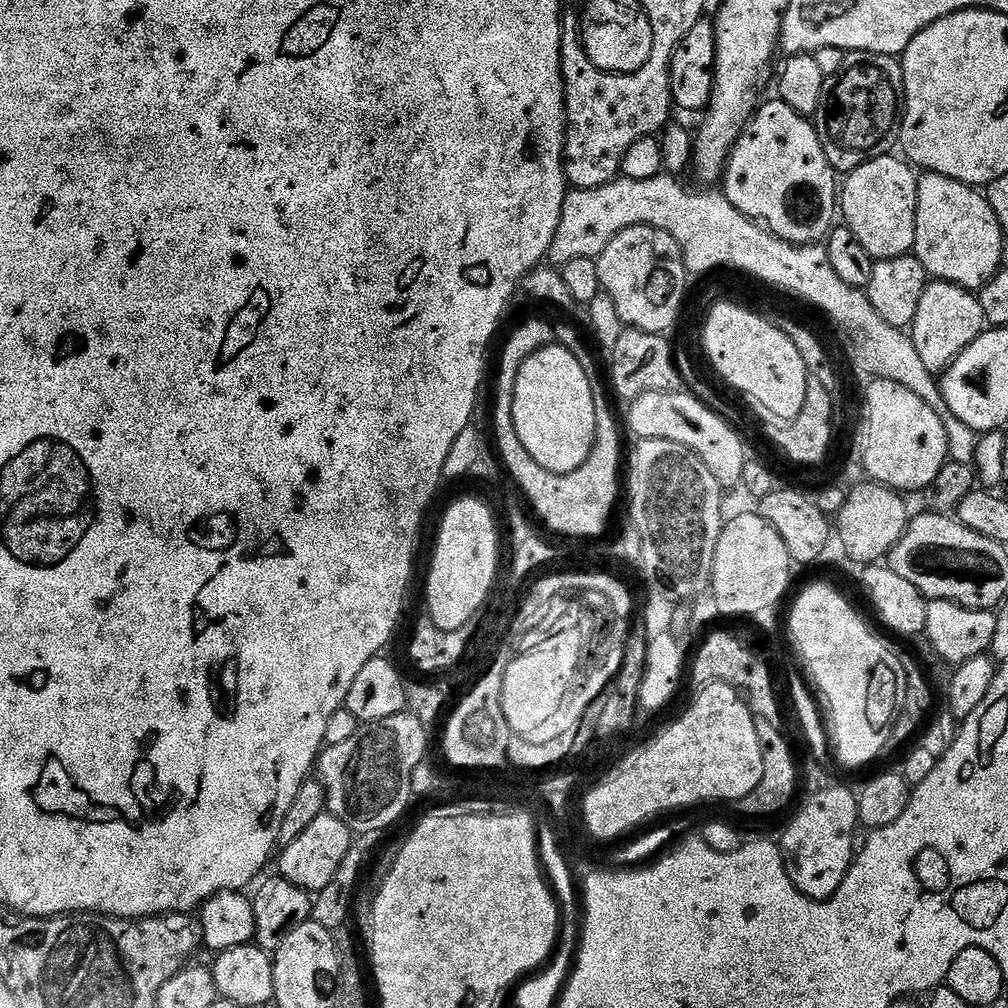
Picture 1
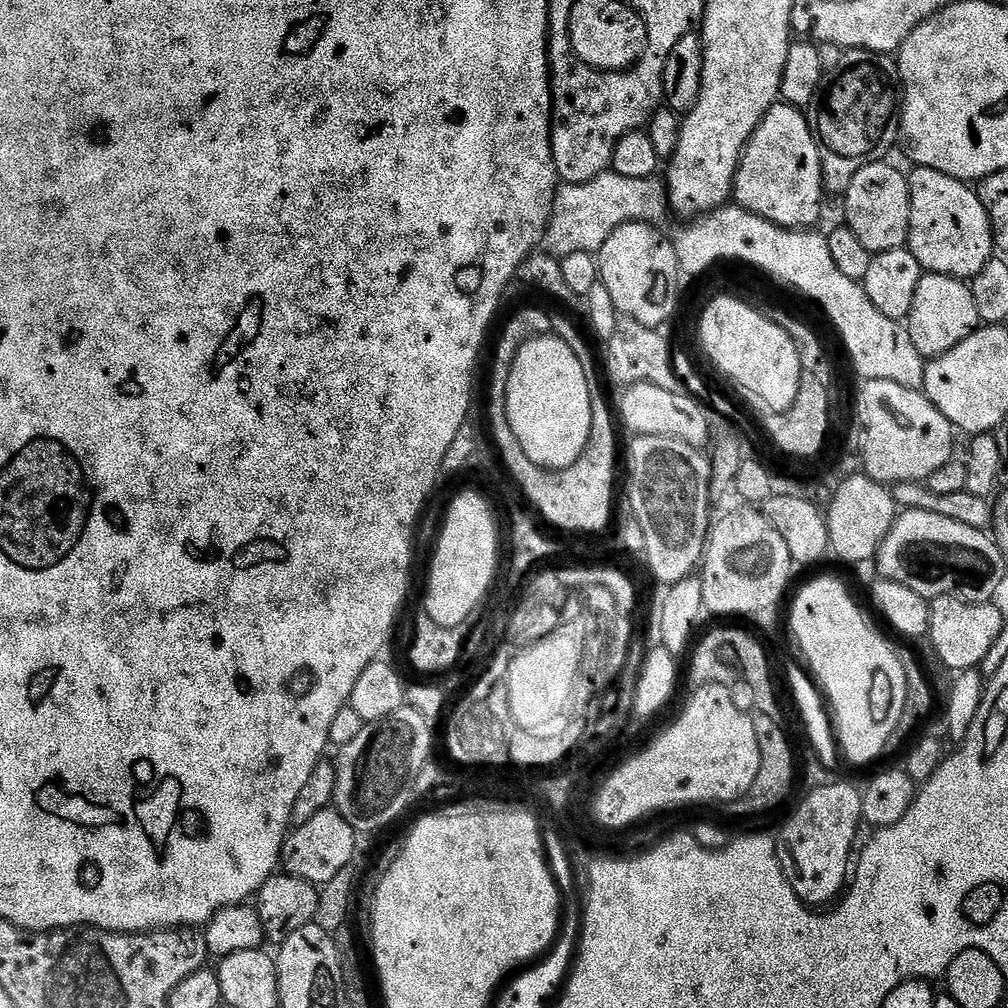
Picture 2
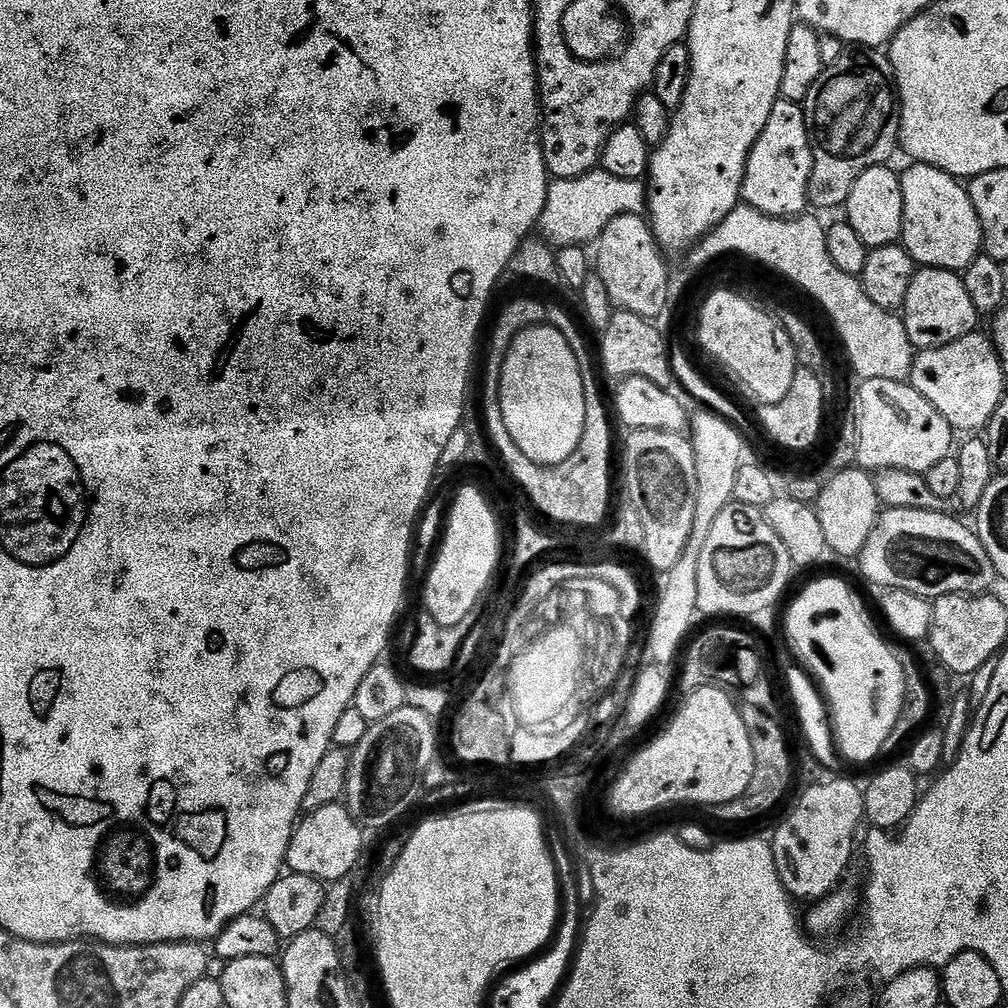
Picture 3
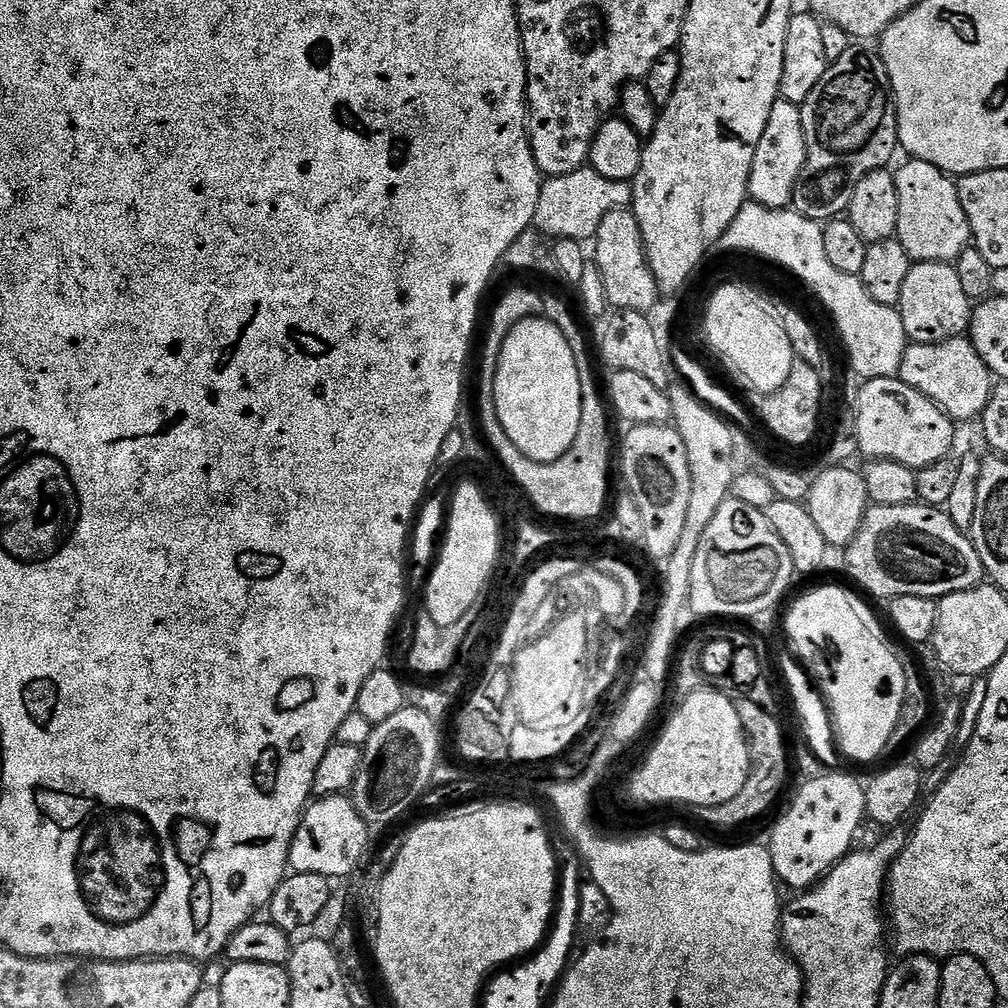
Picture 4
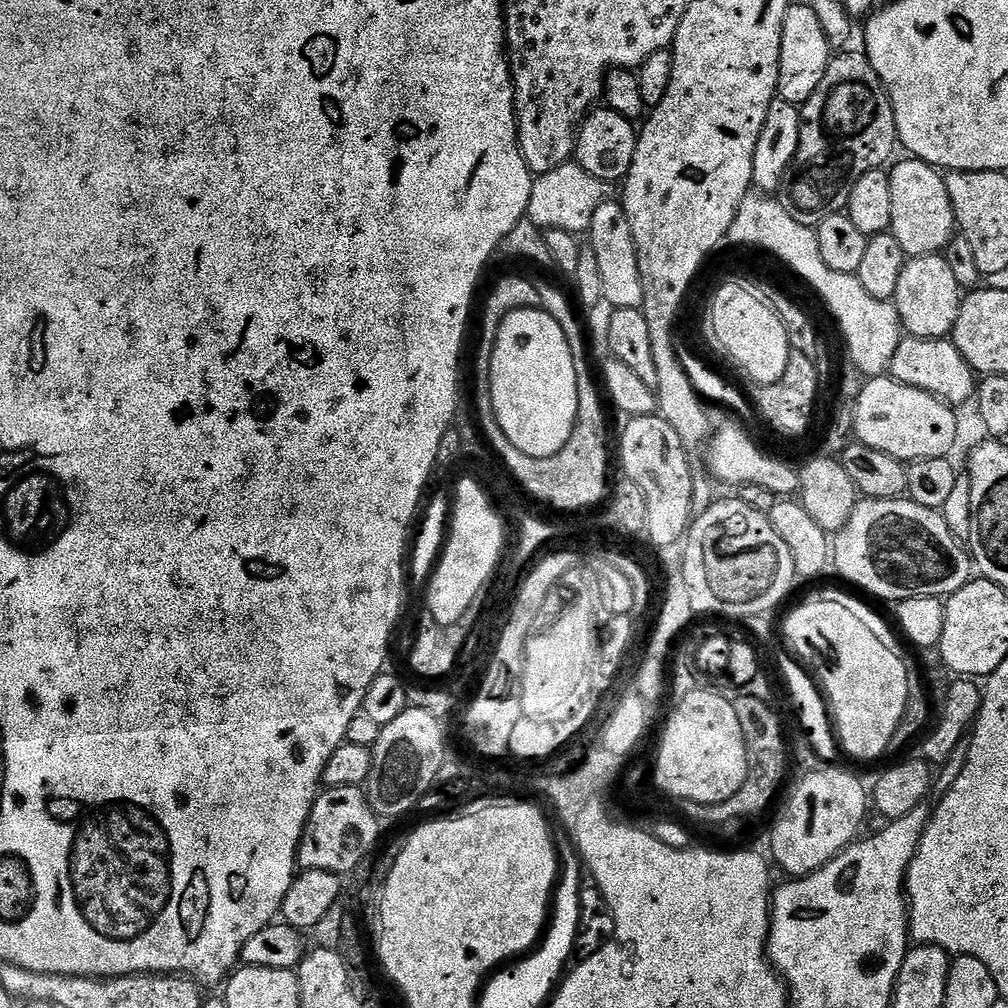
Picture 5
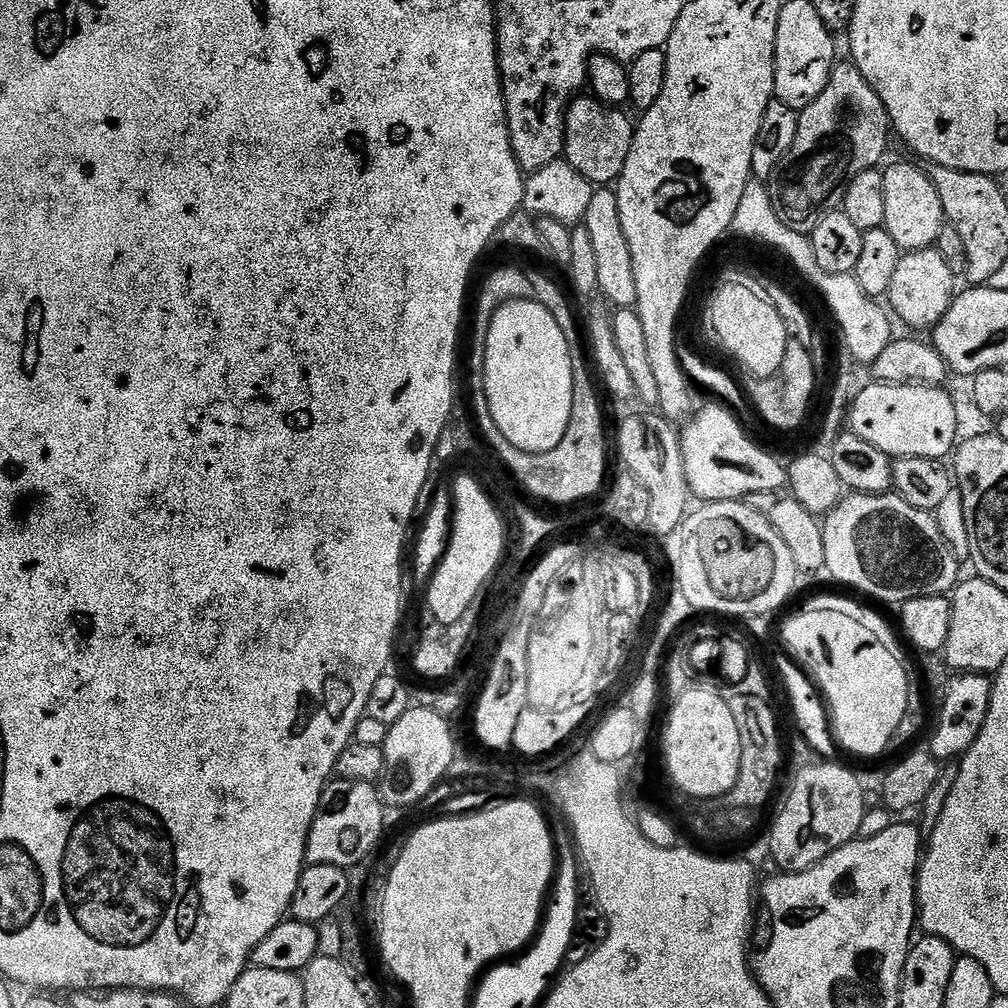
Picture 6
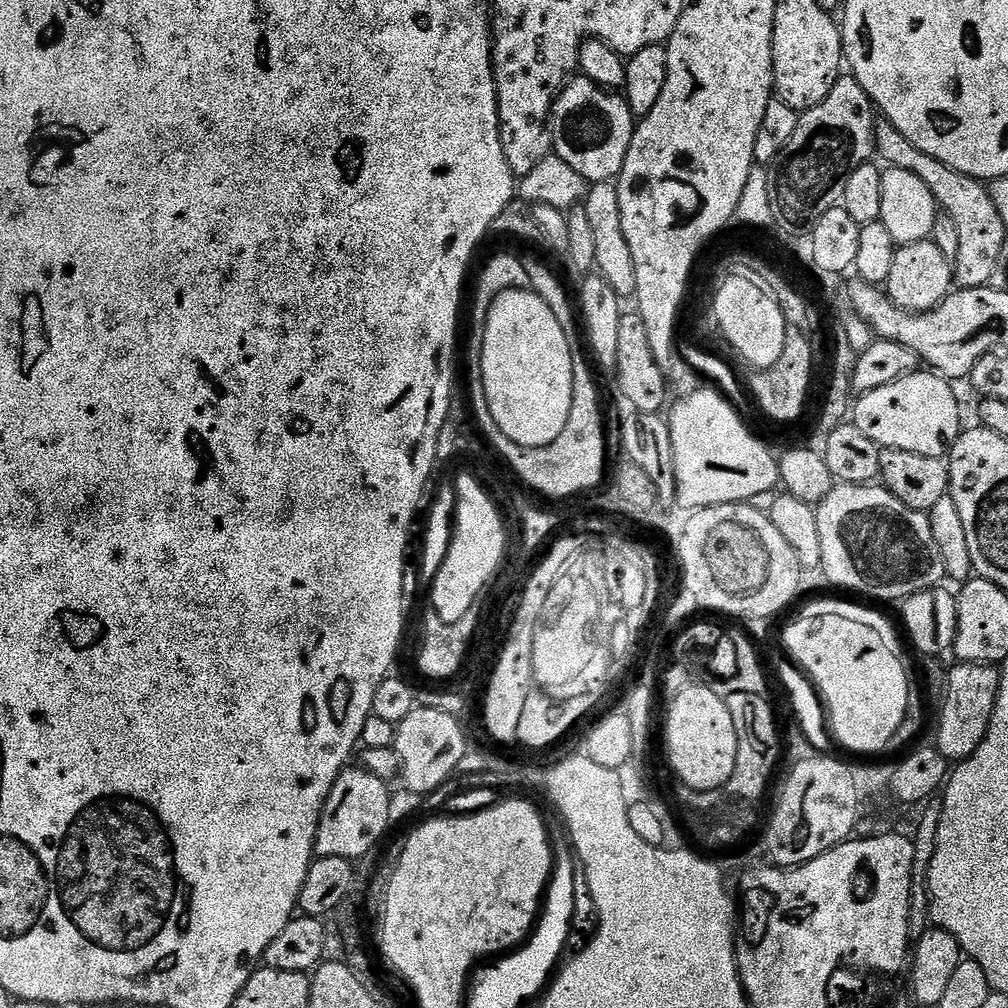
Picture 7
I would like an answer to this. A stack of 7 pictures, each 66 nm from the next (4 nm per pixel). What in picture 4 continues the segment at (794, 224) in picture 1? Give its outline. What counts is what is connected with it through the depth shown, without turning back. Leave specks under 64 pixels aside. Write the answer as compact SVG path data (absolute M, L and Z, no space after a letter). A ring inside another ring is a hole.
M786 99L774 102L774 110L770 110L770 119L766 122L766 130L762 130L762 139L758 141L758 150L754 150L754 166L748 179L748 195L753 201L767 208L787 208L792 202L792 191L804 169L806 162L806 134L802 130L802 114L800 105Z

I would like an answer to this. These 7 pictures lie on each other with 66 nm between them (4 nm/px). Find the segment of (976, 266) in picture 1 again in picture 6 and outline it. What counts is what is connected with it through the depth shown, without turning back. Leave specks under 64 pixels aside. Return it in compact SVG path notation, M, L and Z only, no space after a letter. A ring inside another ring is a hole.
M892 164L889 168L885 167L883 173L886 182L886 218L883 228L905 253L933 247L946 227L946 221L942 198L934 182L930 182L927 171L923 167L915 168L912 164Z

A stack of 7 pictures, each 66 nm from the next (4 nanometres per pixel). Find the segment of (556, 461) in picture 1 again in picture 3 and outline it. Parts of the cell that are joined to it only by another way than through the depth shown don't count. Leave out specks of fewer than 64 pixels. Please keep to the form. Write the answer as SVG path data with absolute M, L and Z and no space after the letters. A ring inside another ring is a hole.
M529 326L519 332L510 346L500 371L500 417L514 438L514 446L530 458L530 462L542 464L545 468L554 468L565 464L580 448L582 434L586 426L586 394L582 374L578 370L578 358L570 350L570 342L551 326Z

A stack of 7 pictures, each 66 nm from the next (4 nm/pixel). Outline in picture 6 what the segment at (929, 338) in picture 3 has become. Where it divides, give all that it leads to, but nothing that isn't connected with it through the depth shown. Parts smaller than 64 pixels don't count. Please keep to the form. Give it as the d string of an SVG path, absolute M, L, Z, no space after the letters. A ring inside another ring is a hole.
M935 247L923 248L920 252L901 255L898 271L894 273L894 279L890 282L886 304L894 316L896 311L897 321L900 319L912 328L931 330L946 314L946 310L950 310L954 293L957 291L956 284L957 281L950 274L950 266L946 266L940 251Z

